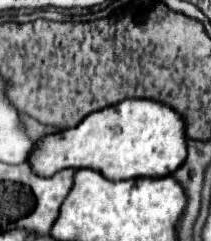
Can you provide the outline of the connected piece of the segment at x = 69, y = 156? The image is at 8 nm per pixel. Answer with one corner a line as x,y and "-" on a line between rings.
131,98
85,116
75,128
37,142
29,162
39,176
53,176
65,168
91,168
109,180
169,176
187,160
185,140
185,120
179,112
157,100

